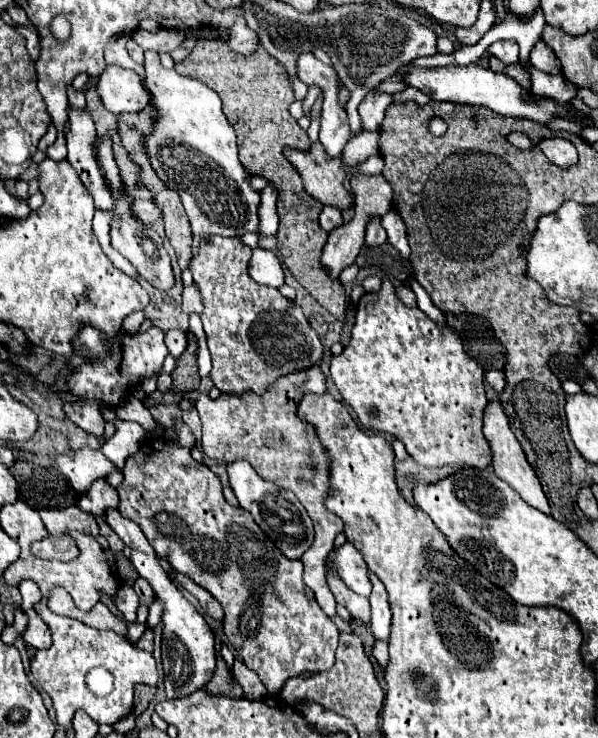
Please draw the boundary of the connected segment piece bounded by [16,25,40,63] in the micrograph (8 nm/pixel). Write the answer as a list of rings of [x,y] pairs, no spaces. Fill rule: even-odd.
[[[16,25],[16,31],[24,35],[24,39],[26,39],[26,47],[28,47],[28,53],[30,53],[32,61],[36,63],[38,57],[40,57],[40,43],[38,43],[40,39],[38,39],[38,35],[36,35],[32,29],[22,27],[22,25]]]

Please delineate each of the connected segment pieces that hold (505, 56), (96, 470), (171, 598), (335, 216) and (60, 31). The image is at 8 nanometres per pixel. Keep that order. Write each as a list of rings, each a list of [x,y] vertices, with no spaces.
[[[496,41],[488,47],[488,53],[498,57],[502,63],[518,63],[518,43],[516,41]]]
[[[86,447],[60,455],[56,459],[56,463],[58,463],[60,471],[70,479],[70,483],[78,495],[86,493],[86,489],[96,479],[106,477],[110,471],[120,471],[118,467],[114,467],[112,461],[108,461],[104,457],[102,451],[94,451],[94,449],[86,449]]]
[[[110,509],[110,513],[106,515],[106,523],[132,549],[130,561],[132,561],[134,569],[138,571],[140,577],[144,577],[152,585],[154,597],[164,605],[164,613],[162,613],[162,663],[164,663],[166,695],[170,699],[188,697],[196,689],[202,689],[214,673],[214,667],[216,667],[214,635],[212,635],[206,619],[196,611],[196,607],[182,595],[182,591],[174,585],[174,581],[162,569],[154,549],[146,541],[140,527],[130,519],[120,517],[120,513],[114,509]]]
[[[324,205],[322,213],[320,213],[320,225],[322,225],[322,229],[330,231],[330,229],[338,227],[340,223],[342,223],[342,213],[336,207],[332,207],[332,205],[330,207]]]
[[[54,17],[50,23],[50,33],[54,39],[64,43],[70,37],[70,23],[64,17]]]

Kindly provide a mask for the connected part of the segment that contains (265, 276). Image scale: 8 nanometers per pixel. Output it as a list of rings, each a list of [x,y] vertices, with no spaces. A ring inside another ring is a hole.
[[[254,249],[252,259],[248,263],[248,273],[260,285],[274,287],[274,289],[278,289],[280,285],[284,285],[282,265],[280,265],[278,257],[272,251]]]

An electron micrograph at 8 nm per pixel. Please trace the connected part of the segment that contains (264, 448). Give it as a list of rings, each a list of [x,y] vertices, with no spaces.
[[[306,369],[302,373],[290,373],[286,377],[280,377],[278,381],[274,381],[274,385],[270,385],[270,391],[266,391],[266,395],[256,395],[252,391],[246,391],[242,395],[226,395],[222,393],[218,399],[210,399],[208,395],[198,395],[198,415],[202,421],[202,449],[204,453],[220,463],[232,463],[238,459],[246,459],[260,477],[294,491],[294,495],[300,499],[300,503],[306,507],[308,515],[314,521],[314,529],[316,529],[316,539],[312,543],[312,547],[302,555],[302,563],[304,563],[304,583],[314,591],[316,601],[320,603],[320,607],[324,609],[324,613],[328,613],[330,617],[336,615],[336,601],[334,595],[326,583],[326,567],[324,567],[324,559],[328,555],[328,551],[334,547],[334,537],[338,533],[342,533],[342,519],[334,513],[330,513],[324,507],[326,497],[330,495],[330,463],[332,457],[328,455],[326,447],[320,443],[316,427],[304,419],[298,417],[298,403],[306,393],[316,393],[316,395],[324,395],[328,391],[326,385],[326,377],[320,369]]]

